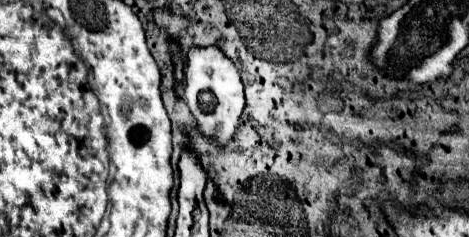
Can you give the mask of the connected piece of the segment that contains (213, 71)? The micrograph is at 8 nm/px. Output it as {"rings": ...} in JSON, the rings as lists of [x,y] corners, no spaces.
{"rings":[[[193,48],[189,52],[189,62],[185,68],[185,94],[183,94],[191,114],[197,120],[199,134],[207,140],[215,142],[219,140],[221,148],[225,148],[229,142],[233,142],[233,136],[237,134],[241,114],[245,108],[245,96],[243,96],[243,84],[239,80],[239,72],[235,64],[217,48]]]}

